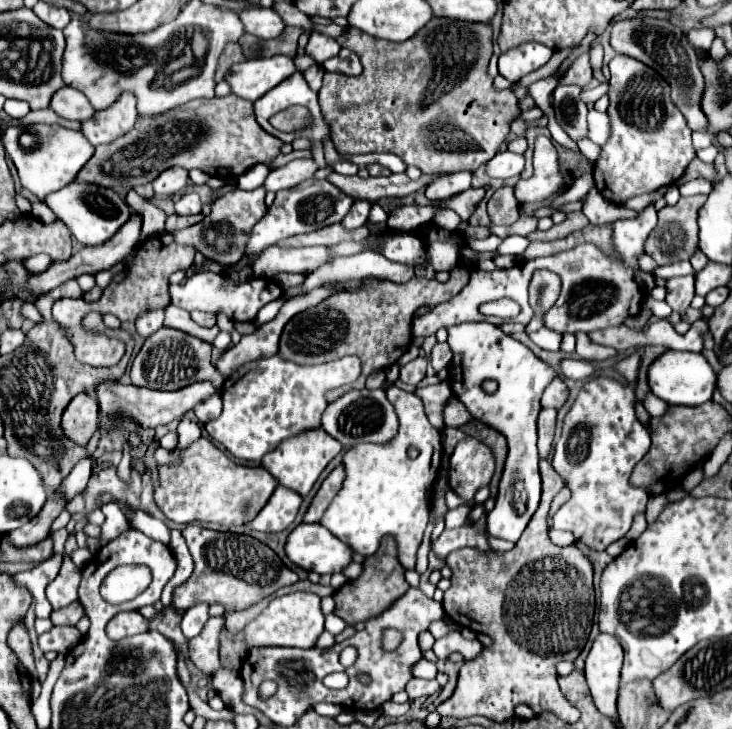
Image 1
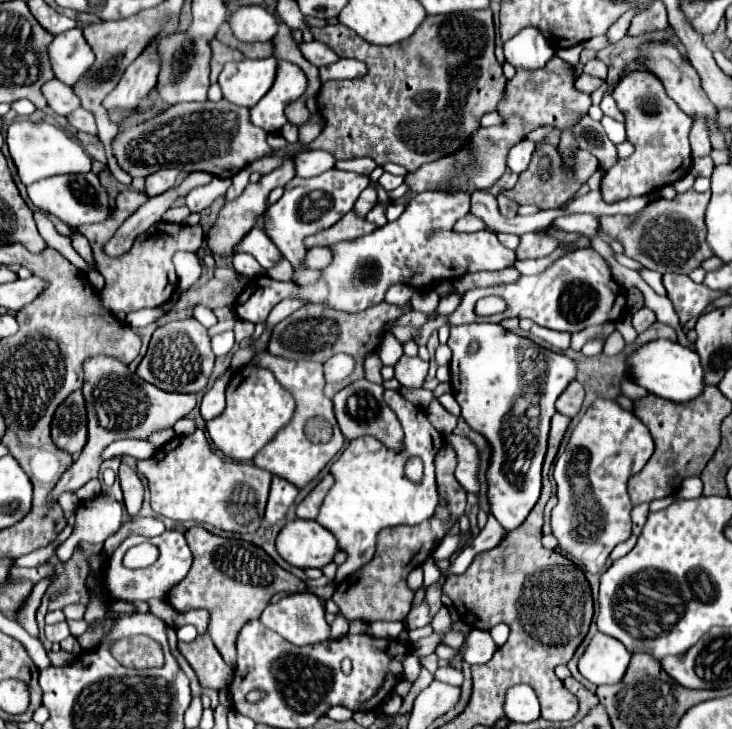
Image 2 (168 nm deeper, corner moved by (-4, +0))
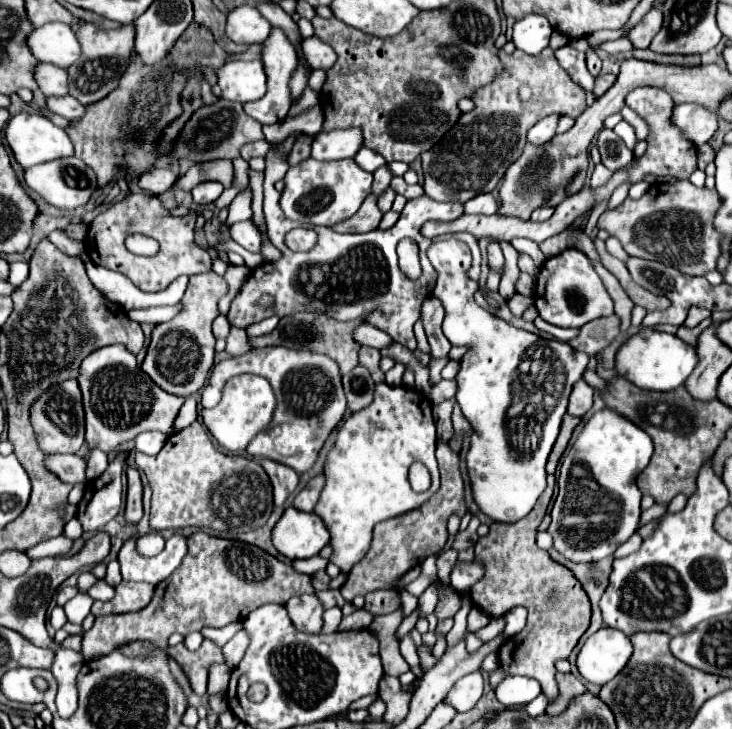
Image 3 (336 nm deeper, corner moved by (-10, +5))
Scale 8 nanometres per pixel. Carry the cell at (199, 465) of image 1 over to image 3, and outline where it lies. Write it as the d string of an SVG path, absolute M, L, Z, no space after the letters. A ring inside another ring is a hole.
M192 422L188 428L172 434L156 456L136 454L136 464L148 478L152 488L150 528L154 530L180 530L186 526L212 528L216 532L248 532L266 524L272 514L272 484L264 468L254 458L224 454L214 448L208 430L202 422Z

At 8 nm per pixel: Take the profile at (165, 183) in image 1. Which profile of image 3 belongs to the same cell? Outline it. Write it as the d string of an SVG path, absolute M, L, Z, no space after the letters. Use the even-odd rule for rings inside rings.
M152 168L152 170L148 170L146 174L140 176L138 186L140 186L142 192L158 196L158 194L170 190L174 182L176 182L176 174L174 172L170 172L166 168Z

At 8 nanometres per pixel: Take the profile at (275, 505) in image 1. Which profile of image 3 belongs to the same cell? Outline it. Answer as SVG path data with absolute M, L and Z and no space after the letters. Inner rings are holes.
M262 458L260 464L262 464L262 468L266 470L266 474L268 474L270 482L272 482L273 503L276 504L276 506L282 506L284 500L286 500L286 498L294 492L294 488L298 486L298 474L296 474L292 468L284 466L284 464L280 464L280 462L268 460L268 458Z

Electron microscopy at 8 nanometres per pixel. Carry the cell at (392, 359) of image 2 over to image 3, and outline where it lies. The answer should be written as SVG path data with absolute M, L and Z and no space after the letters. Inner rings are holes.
M362 322L362 326L358 324L356 328L354 328L354 338L362 344L362 346L372 346L372 348L384 348L384 346L390 346L394 340L390 340L388 338L388 334L384 334L384 332L380 332L378 328L374 328L374 326L370 326L370 324L366 324L366 322Z

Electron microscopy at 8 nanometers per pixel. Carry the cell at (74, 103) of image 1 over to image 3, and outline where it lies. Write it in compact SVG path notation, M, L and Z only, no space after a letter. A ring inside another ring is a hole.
M40 62L34 68L34 80L40 86L40 90L44 92L44 96L64 96L68 94L68 78L66 78L66 70L54 66L54 64L46 64Z

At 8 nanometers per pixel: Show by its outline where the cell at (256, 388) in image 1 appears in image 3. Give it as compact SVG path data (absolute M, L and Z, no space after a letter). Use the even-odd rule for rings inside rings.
M240 374L230 378L222 388L222 400L214 408L204 408L200 412L204 426L216 438L216 442L228 452L242 452L246 450L252 436L266 430L268 422L272 420L272 410L276 408L276 400L272 388L268 386L266 378L256 374Z

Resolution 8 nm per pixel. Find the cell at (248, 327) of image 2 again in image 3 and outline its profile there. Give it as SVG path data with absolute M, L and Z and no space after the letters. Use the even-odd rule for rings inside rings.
M232 328L228 338L226 338L226 352L230 356L238 356L238 354L244 354L248 350L250 350L250 344L248 344L246 332L240 328Z

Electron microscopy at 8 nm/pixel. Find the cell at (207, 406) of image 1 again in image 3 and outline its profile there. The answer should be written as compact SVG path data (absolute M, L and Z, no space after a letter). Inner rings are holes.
M268 346L256 348L248 354L228 358L218 362L206 386L202 388L201 404L204 408L212 408L220 402L224 382L236 374L258 374L266 378L276 396L276 410L272 420L262 436L254 436L246 446L246 452L254 458L270 458L280 464L294 468L298 474L312 468L318 458L320 448L324 446L328 434L342 420L346 410L346 396L342 390L342 376L332 358L308 350L288 350L284 346Z

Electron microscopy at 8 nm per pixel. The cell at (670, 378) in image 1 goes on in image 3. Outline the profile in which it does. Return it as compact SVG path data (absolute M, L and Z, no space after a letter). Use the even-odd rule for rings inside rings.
M642 328L638 334L630 336L616 352L616 372L618 376L628 378L636 386L644 390L658 390L658 392L668 392L674 390L676 386L682 386L684 380L692 374L696 366L696 350L680 340L678 336L664 334L652 328Z

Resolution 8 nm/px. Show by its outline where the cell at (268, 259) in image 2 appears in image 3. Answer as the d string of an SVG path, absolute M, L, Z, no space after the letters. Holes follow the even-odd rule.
M252 220L234 222L230 226L230 236L232 236L234 242L238 242L248 252L258 252L260 250L260 234L258 234L258 228L254 226Z

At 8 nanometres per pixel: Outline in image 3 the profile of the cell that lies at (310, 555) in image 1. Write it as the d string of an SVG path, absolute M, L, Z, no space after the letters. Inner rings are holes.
M288 506L272 530L274 548L290 560L316 556L330 540L324 522L314 512Z

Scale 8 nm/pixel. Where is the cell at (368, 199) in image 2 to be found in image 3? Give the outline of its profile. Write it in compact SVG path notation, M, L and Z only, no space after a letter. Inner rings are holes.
M384 164L380 166L376 172L374 172L374 184L372 184L372 194L380 196L388 186L390 186L390 180L394 178L394 174L390 172L390 168Z

